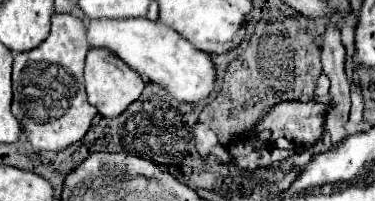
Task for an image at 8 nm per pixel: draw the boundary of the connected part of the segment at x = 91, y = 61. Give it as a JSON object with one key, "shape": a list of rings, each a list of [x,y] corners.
{"shape":[[[90,49],[88,51],[84,79],[86,79],[88,101],[98,109],[98,113],[102,117],[118,117],[120,113],[124,113],[128,109],[128,105],[134,103],[142,95],[144,85],[146,85],[136,71],[128,69],[128,65],[124,65],[124,61],[116,59],[106,49]]]}

